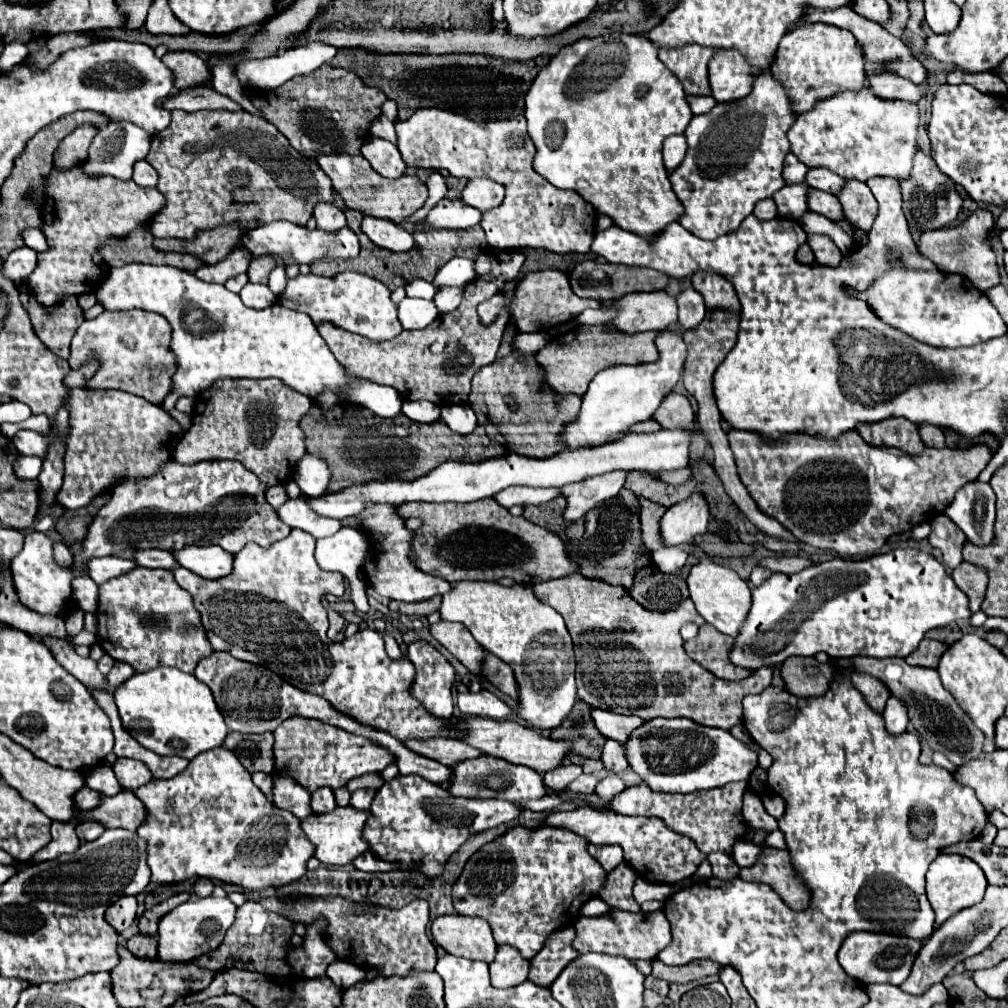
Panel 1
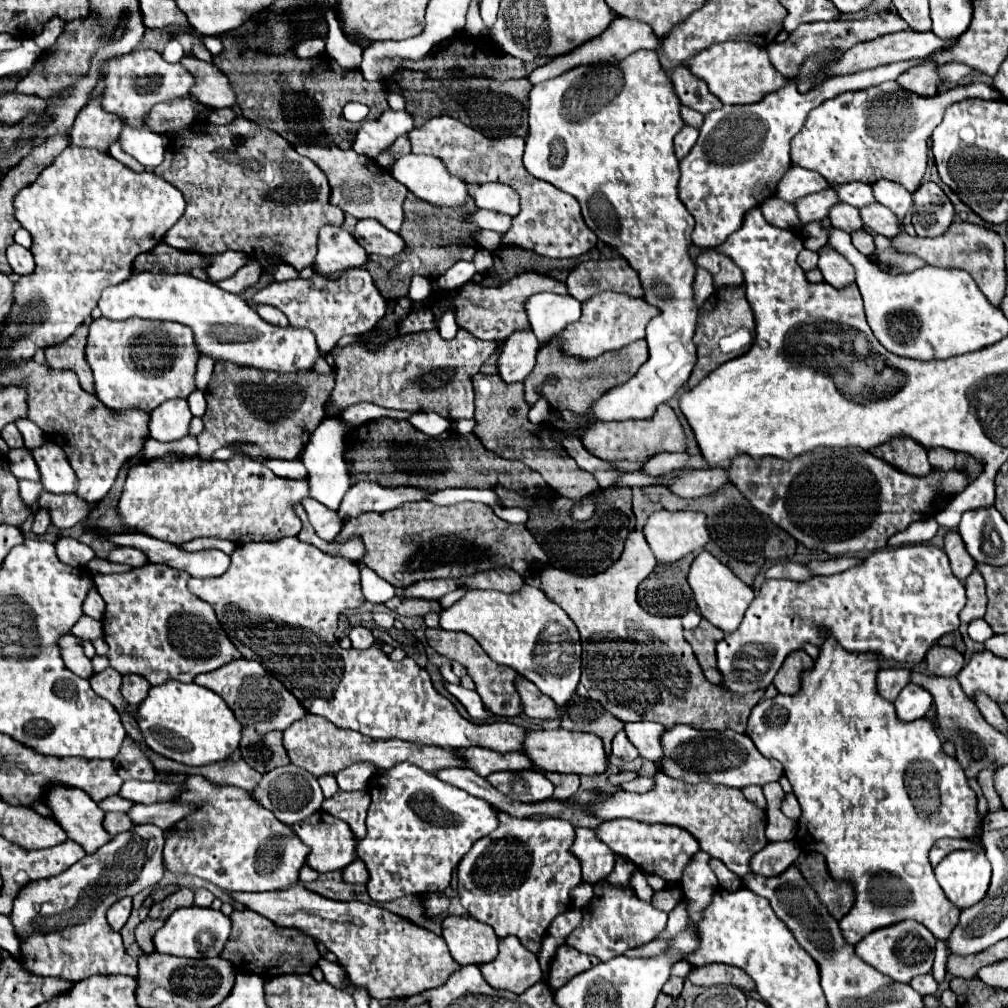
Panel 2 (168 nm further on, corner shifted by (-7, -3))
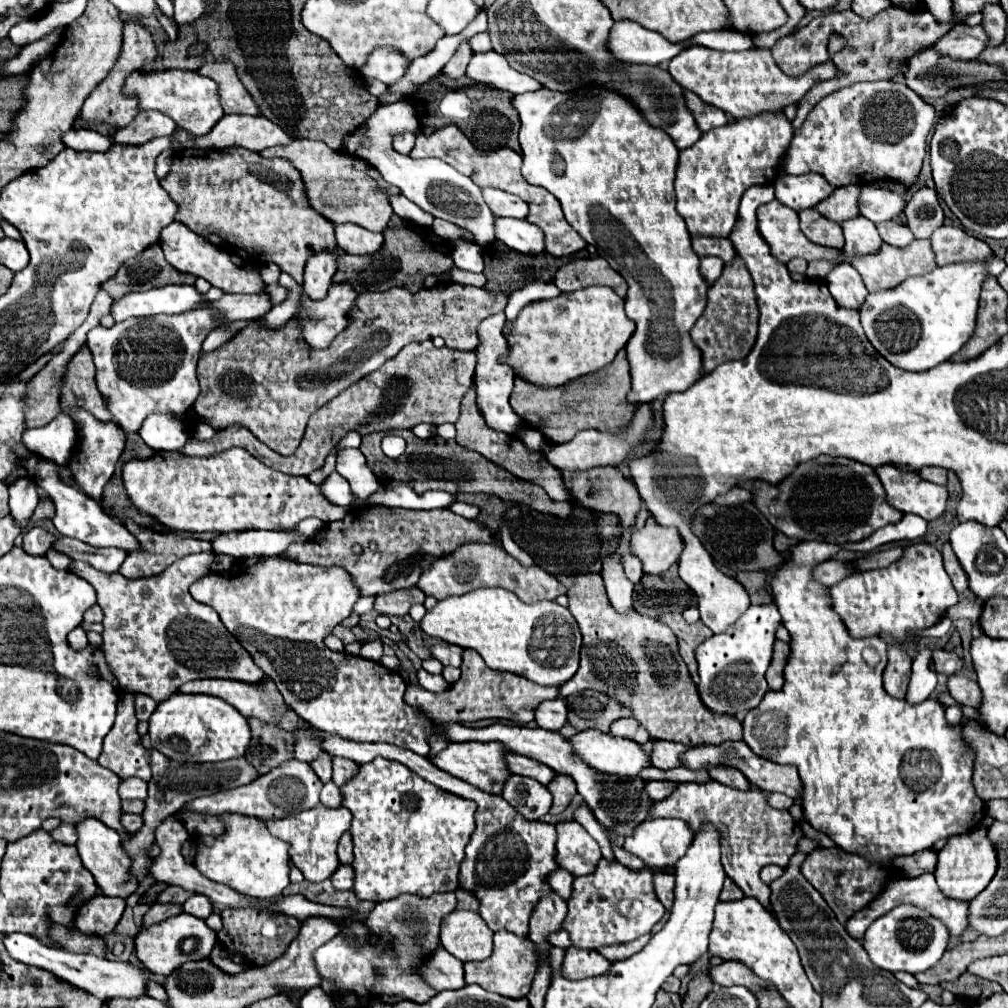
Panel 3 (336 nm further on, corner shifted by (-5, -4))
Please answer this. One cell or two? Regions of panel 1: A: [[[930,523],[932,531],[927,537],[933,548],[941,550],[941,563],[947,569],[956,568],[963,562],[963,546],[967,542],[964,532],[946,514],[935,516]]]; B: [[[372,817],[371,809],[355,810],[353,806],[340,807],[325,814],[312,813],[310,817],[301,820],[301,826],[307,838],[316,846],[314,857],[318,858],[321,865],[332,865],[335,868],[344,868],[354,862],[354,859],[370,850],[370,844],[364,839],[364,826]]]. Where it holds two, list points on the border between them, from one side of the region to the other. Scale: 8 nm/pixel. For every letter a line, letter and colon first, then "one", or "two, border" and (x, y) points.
A: one
B: one

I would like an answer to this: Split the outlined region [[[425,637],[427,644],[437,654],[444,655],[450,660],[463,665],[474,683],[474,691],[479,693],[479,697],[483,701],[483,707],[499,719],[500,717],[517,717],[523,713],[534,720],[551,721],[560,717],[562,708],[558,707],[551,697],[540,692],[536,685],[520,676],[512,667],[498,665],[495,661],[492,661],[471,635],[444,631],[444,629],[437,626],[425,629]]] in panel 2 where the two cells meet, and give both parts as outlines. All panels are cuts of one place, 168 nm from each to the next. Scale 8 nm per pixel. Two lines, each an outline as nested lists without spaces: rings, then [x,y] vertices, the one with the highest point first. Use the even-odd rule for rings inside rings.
[[[429,627],[425,629],[427,644],[441,656],[444,655],[452,661],[459,662],[466,669],[467,674],[474,683],[474,691],[479,693],[483,707],[500,717],[517,717],[524,713],[522,701],[516,688],[516,680],[520,674],[512,667],[498,665],[489,658],[481,645],[471,637],[460,632],[444,631],[441,627]]]
[[[518,676],[516,688],[522,701],[524,714],[527,717],[547,721],[560,717],[562,708],[558,707],[551,697],[540,692],[540,689],[525,677]]]

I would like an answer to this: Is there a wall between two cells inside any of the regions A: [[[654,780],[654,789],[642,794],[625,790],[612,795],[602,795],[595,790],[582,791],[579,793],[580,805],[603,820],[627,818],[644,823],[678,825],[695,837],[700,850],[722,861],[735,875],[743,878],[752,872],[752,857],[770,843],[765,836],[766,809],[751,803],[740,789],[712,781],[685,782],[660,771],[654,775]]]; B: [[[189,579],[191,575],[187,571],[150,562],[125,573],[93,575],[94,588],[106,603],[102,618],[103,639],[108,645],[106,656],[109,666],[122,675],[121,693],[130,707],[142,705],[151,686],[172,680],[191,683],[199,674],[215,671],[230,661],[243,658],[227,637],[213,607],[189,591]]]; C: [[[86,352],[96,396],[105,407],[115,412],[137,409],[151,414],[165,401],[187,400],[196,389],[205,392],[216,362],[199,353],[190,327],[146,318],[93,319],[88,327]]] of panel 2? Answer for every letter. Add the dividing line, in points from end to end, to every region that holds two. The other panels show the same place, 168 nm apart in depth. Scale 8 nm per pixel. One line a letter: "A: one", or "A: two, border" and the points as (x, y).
A: one
B: two, border (122, 676), (127, 674), (140, 675), (151, 685)
C: two, border (200, 354), (197, 359), (194, 375), (196, 388)

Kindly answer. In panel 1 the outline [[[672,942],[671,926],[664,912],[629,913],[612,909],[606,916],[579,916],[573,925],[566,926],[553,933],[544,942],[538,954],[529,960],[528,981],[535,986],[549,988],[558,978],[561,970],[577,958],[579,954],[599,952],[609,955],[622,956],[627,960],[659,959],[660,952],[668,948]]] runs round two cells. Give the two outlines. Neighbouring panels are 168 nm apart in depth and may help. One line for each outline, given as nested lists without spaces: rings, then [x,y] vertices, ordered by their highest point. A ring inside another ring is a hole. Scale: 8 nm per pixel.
[[[612,909],[606,916],[579,916],[574,922],[576,937],[572,948],[579,954],[599,952],[609,955],[622,956],[627,960],[659,959],[660,952],[668,948],[672,942],[671,926],[665,918],[664,912],[629,913]]]
[[[574,925],[566,926],[549,936],[538,954],[529,960],[528,981],[535,986],[549,988],[558,978],[560,971],[579,956],[572,948],[575,937]]]

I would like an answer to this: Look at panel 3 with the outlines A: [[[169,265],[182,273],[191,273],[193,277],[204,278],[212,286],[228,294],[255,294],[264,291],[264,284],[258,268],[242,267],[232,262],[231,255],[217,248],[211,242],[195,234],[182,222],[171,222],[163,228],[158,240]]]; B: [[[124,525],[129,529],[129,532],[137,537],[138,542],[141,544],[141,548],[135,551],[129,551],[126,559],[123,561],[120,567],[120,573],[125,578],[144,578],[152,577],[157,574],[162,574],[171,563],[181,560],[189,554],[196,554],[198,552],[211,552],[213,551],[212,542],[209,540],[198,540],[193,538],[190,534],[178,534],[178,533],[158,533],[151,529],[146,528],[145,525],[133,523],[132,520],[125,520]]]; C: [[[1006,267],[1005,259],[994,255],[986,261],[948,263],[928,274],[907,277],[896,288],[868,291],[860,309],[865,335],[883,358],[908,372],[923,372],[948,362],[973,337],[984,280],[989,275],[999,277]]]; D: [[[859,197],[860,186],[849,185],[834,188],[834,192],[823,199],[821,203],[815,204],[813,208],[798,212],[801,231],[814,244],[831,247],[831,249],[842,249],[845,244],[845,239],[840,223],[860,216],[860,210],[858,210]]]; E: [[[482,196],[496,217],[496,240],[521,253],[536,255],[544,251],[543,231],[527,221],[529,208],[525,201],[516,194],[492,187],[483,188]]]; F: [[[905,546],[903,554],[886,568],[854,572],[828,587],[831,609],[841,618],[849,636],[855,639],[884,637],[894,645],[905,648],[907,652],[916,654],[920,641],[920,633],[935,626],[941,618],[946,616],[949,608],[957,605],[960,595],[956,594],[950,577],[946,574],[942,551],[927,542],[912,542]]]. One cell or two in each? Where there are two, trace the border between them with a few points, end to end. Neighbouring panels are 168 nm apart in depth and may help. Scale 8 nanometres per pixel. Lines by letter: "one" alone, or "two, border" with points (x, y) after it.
A: one
B: one
C: one
D: two, border (813, 209), (830, 220), (839, 223)
E: two, border (496, 217), (510, 216), (525, 219)
F: one

